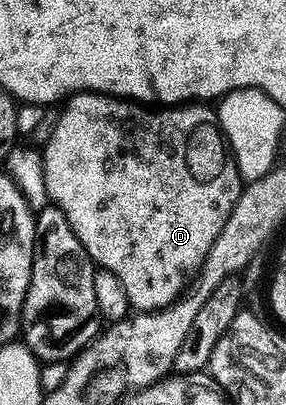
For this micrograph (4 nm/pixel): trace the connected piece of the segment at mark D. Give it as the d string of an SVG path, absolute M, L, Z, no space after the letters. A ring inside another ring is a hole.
M85 91L76 92L64 102L63 108L65 110L57 113L57 122L51 131L51 139L47 139L41 155L43 175L47 179L47 195L50 202L56 205L59 211L63 211L67 223L71 223L79 243L83 243L94 266L111 271L111 275L115 275L115 279L119 279L119 283L123 283L123 291L127 291L127 299L134 310L165 309L186 292L185 284L189 280L190 284L200 274L201 268L205 266L205 260L209 258L209 252L215 241L219 239L243 188L241 173L237 170L237 164L229 151L221 127L216 122L216 108L205 103L182 103L162 109L146 108L144 104L128 99L122 100L120 97L110 96L106 99L97 91L94 91L90 97L85 94Z

